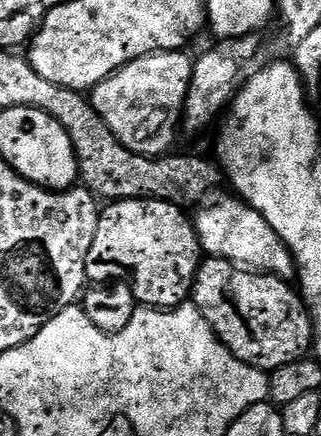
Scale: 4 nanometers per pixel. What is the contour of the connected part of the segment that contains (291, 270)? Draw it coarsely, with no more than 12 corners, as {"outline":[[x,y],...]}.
{"outline":[[238,195],[194,213],[200,249],[294,281],[289,246]]}

